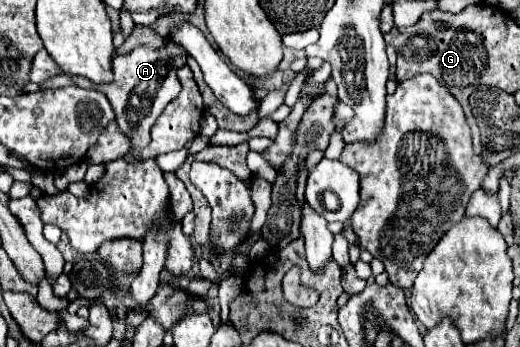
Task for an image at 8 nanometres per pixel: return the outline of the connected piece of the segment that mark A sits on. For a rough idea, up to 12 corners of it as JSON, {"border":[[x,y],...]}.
{"border":[[133,49],[113,55],[113,81],[95,85],[69,73],[45,89],[79,85],[107,95],[131,149],[177,97],[187,55]]}

